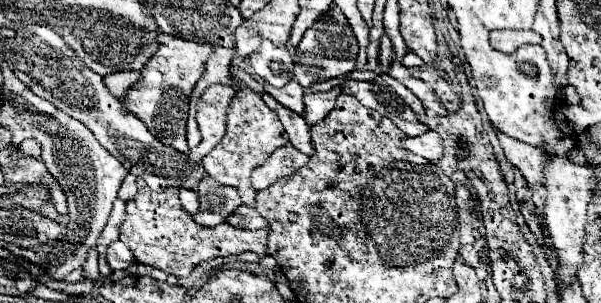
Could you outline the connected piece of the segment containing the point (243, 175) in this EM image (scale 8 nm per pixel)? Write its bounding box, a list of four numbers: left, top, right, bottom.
[201,85,289,207]

